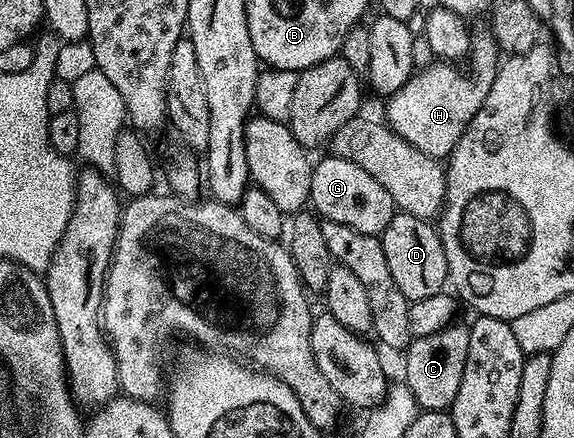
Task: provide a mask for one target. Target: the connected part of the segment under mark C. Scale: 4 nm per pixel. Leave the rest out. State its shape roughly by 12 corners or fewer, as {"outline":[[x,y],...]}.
{"outline":[[468,326],[413,339],[403,381],[421,411],[455,401]]}

